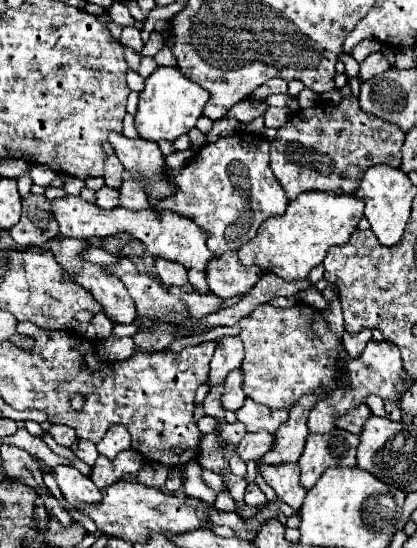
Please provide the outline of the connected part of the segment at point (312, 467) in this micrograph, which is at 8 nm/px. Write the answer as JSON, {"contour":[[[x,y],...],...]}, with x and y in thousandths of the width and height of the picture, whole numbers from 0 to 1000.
{"contour":[[[799,781],[784,792],[741,792],[731,821],[717,836],[722,887],[751,891],[770,865],[794,850],[851,850],[861,796]]]}

